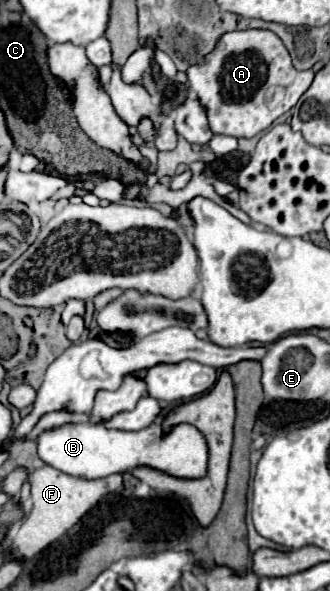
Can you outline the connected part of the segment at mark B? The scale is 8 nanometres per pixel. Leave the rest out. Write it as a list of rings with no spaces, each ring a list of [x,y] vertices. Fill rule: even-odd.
[[[65,424],[57,430],[43,432],[37,440],[37,450],[45,464],[85,480],[123,474],[139,466],[163,470],[163,474],[171,474],[173,478],[205,478],[209,460],[207,440],[191,424],[177,424],[169,432],[163,432],[161,424],[151,424],[139,432],[109,430],[101,424]]]

